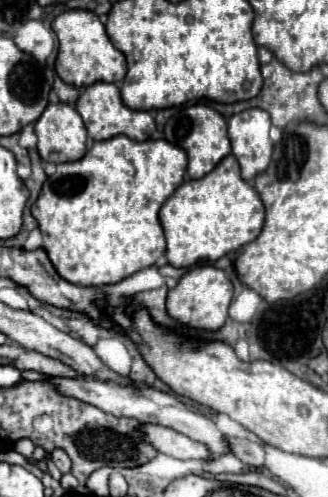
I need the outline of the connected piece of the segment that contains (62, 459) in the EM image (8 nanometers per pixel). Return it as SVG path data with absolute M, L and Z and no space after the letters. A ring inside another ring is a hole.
M54 449L54 451L52 451L52 461L54 461L54 465L56 465L62 473L68 473L70 467L72 467L68 455L66 455L62 449Z

